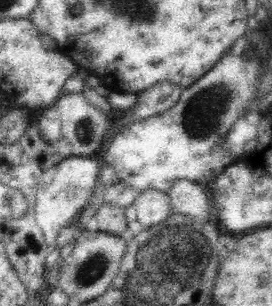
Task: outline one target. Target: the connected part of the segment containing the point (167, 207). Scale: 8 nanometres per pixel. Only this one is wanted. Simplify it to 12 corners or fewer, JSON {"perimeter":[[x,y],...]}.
{"perimeter":[[152,188],[132,205],[144,228],[172,214],[170,196]]}

